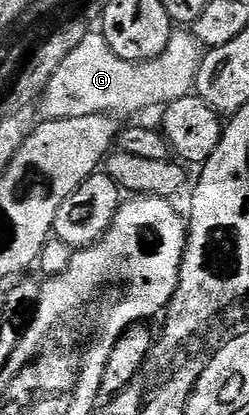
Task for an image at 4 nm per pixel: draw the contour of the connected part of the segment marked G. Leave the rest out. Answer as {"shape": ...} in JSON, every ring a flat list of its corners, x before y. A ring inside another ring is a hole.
{"shape":[[88,32,64,64,56,68,52,80,48,80,46,91,40,99,43,119,75,118,93,114,138,114,141,110,161,107,167,102,180,100,195,89,198,69,204,57,203,47,198,45,193,33,171,33,168,48,160,56,147,62,120,60,104,40,101,32]]}

